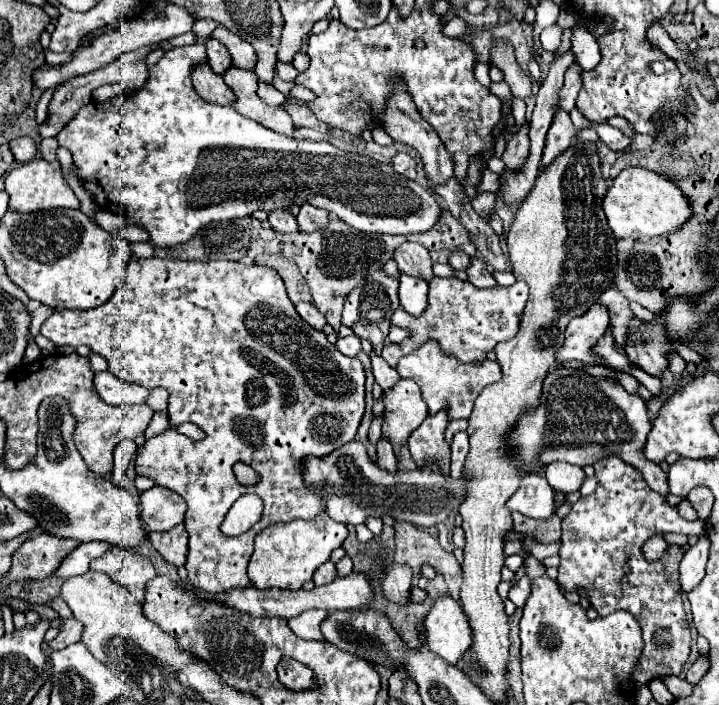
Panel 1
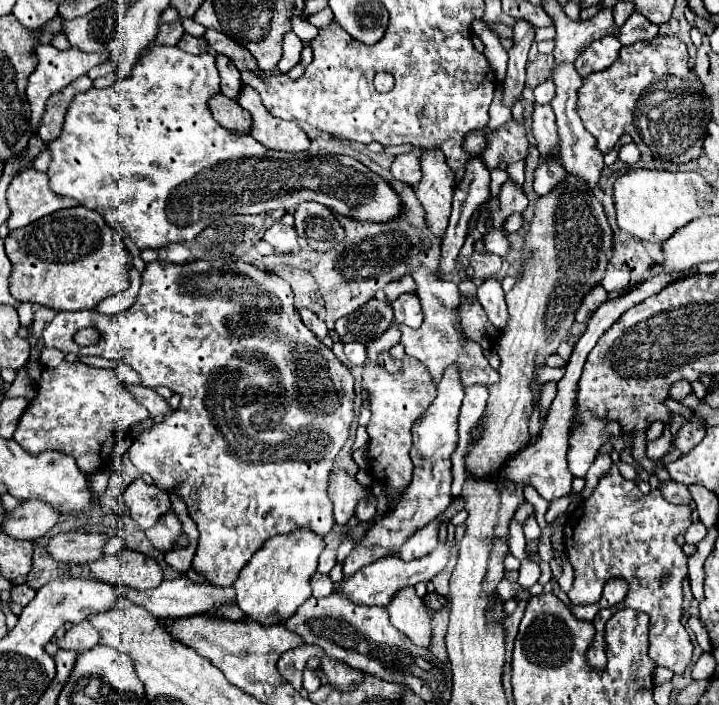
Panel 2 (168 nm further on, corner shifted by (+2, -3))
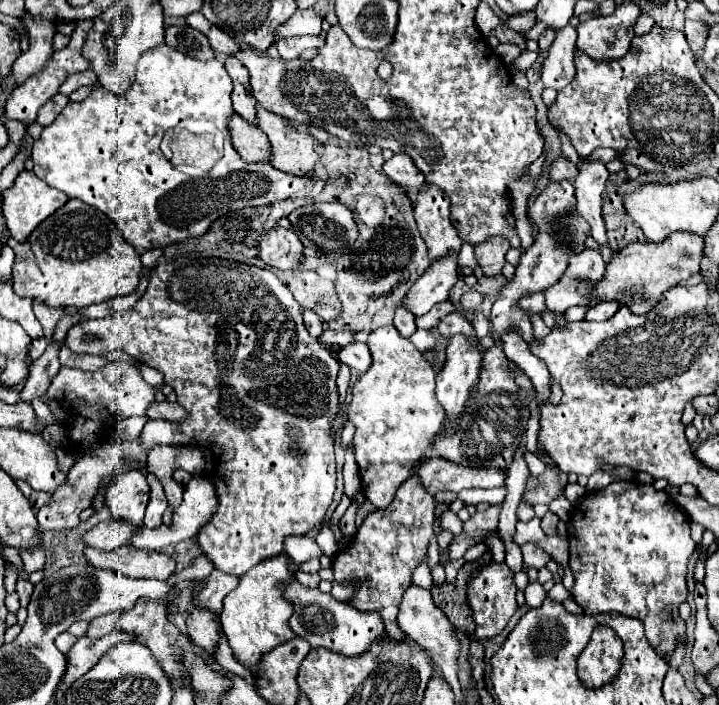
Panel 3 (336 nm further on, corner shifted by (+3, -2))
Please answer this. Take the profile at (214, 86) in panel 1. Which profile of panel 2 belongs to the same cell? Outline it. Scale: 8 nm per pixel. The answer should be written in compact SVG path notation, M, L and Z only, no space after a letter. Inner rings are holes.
M218 93L210 99L210 111L222 127L226 127L234 133L244 135L244 133L250 133L250 129L252 129L252 115L246 109L242 109L238 103L228 101L222 93Z

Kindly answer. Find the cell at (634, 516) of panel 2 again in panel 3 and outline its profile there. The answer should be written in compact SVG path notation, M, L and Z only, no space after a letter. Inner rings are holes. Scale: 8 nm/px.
M611 482L607 488L597 490L597 492L589 492L581 502L577 502L573 506L571 518L567 522L569 526L569 550L571 550L571 560L569 566L573 570L575 576L575 586L571 588L571 598L585 610L585 614L601 614L601 612L619 612L625 616L633 616L633 618L641 618L645 624L645 636L649 640L649 644L655 648L655 652L665 658L665 654L673 654L675 648L679 644L683 644L687 640L685 636L685 622L679 618L679 604L685 602L687 598L687 586L685 586L685 576L687 576L687 562L689 556L695 552L695 542L691 540L691 532L689 532L689 518L685 518L685 514L675 506L675 502L665 494L665 490L655 490L653 486L645 486L641 482Z

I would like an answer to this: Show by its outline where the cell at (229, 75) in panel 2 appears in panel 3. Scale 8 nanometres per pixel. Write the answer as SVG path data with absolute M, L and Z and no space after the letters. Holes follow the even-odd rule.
M229 56L225 60L225 68L233 80L233 108L235 108L235 112L241 114L247 122L257 124L257 120L255 120L255 102L257 100L251 94L249 74L247 74L245 66L241 66L235 56Z

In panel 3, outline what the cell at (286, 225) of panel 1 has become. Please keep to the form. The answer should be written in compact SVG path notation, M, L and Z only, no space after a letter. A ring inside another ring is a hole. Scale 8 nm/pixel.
M275 226L267 234L263 234L259 242L259 258L267 266L279 268L279 270L289 270L299 264L299 258L303 254L303 244L295 236L293 230Z

